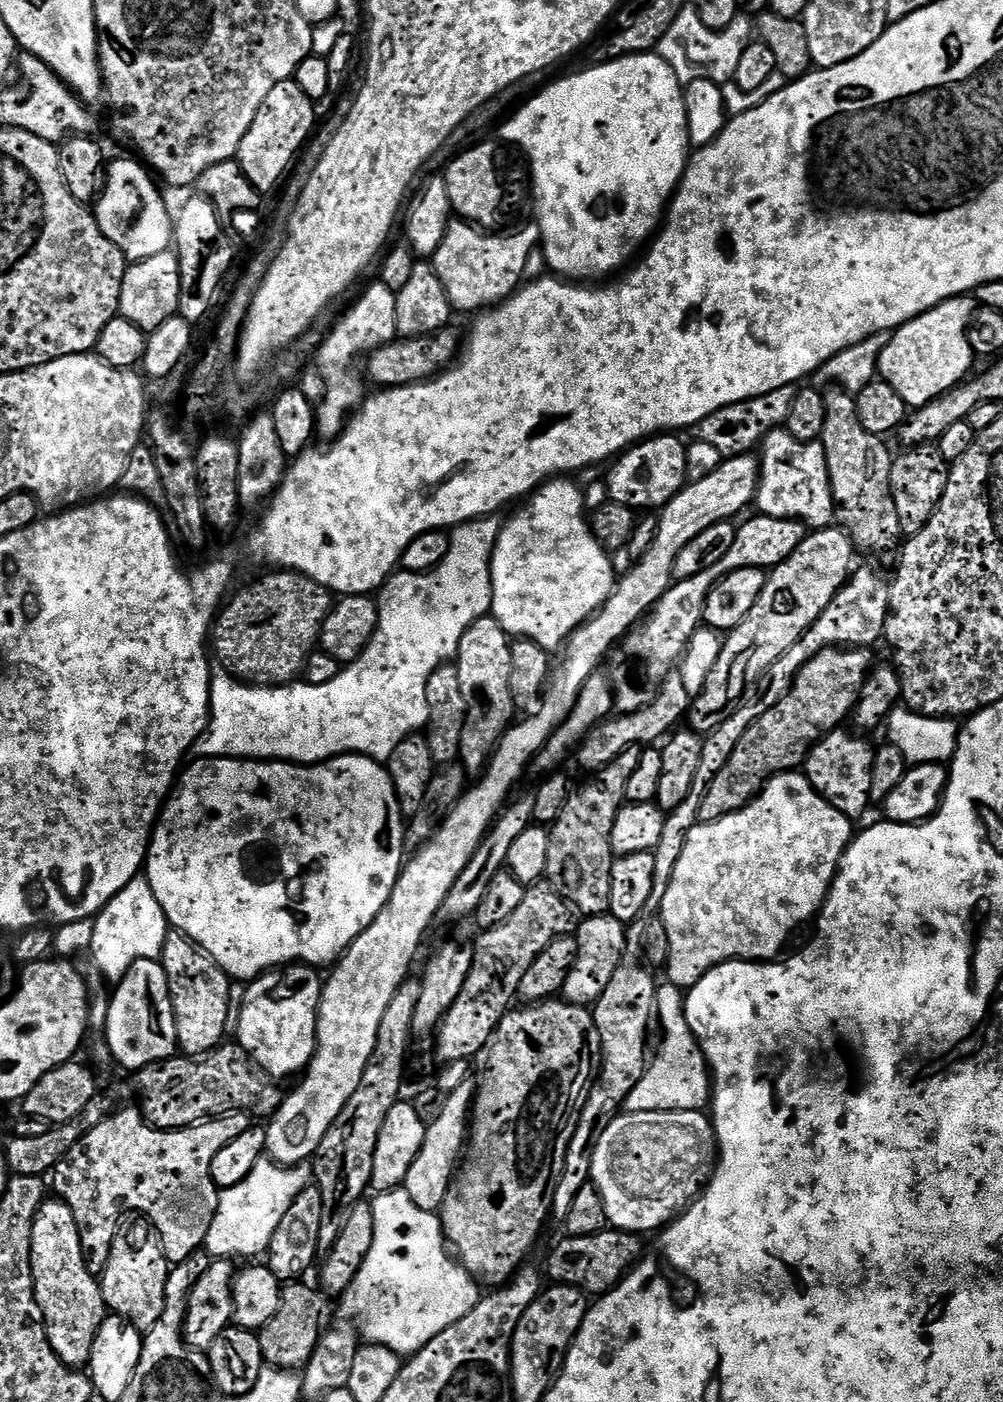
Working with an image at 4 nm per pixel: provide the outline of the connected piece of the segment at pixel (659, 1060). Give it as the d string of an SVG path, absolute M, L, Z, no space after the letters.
M667 982L656 989L658 1028L664 1035L660 1049L655 1049L642 1082L634 1086L626 1105L629 1112L698 1112L707 1109L712 1094L712 1081L700 1045L692 1036L684 1017L681 989Z

